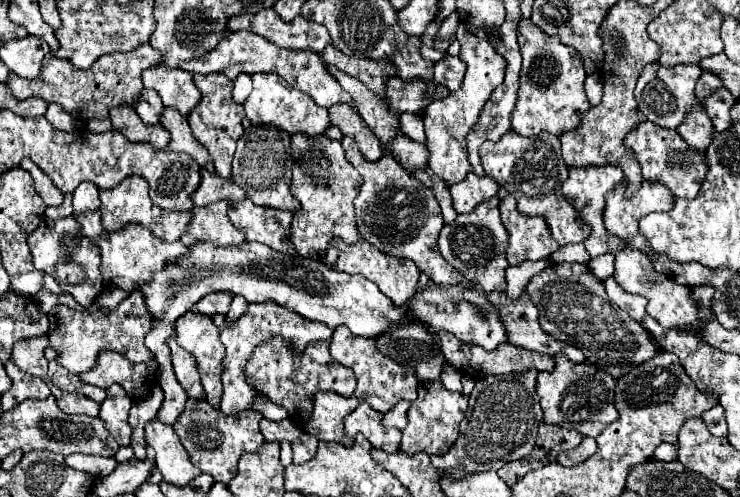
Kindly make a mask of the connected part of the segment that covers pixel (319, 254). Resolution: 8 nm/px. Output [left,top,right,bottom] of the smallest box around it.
[291,134,363,260]

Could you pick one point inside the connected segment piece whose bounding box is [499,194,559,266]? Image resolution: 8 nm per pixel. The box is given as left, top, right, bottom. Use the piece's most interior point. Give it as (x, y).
(529, 238)

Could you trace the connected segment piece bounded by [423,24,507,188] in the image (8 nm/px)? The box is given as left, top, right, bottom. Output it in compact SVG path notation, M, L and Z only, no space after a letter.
M459 24L455 36L457 36L457 40L459 40L459 44L461 44L459 58L467 64L467 72L465 72L463 84L461 84L459 90L451 92L447 98L443 98L443 100L433 100L433 102L427 106L425 116L423 116L423 120L425 120L425 136L427 136L427 150L431 152L431 156L429 156L429 170L431 170L433 174L437 174L437 176L445 182L447 188L449 188L451 184L455 184L455 182L463 181L463 178L473 170L471 164L469 164L469 160L467 160L467 140L465 140L465 138L467 138L467 134L477 126L477 122L479 122L479 112L481 112L483 104L489 100L489 96L493 94L493 90L495 90L499 84L503 84L505 66L507 66L507 64L505 64L505 58L493 50L493 46L489 44L489 40L487 40L487 36L485 36L485 32L483 32L481 28L475 28L475 26L471 26L471 24Z

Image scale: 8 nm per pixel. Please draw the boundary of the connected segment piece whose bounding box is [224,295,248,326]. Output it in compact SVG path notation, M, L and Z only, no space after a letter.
M233 295L232 302L229 307L229 312L227 313L227 318L225 320L224 326L231 326L231 324L237 320L241 315L243 315L248 307L248 302L239 295Z

